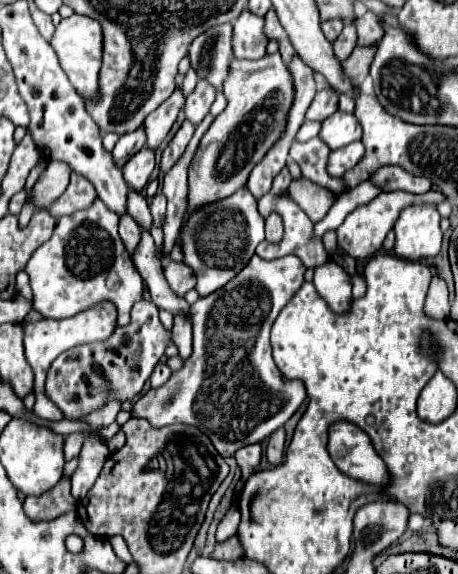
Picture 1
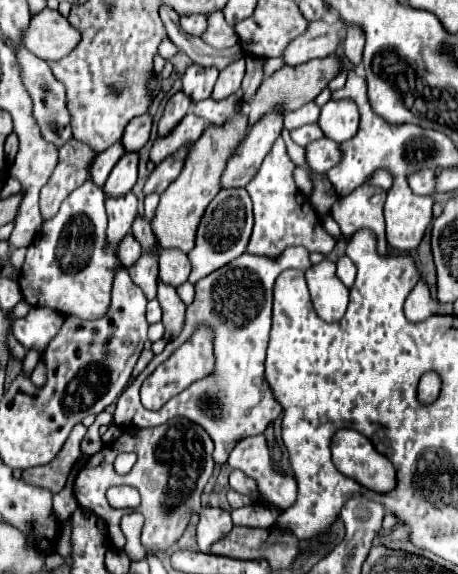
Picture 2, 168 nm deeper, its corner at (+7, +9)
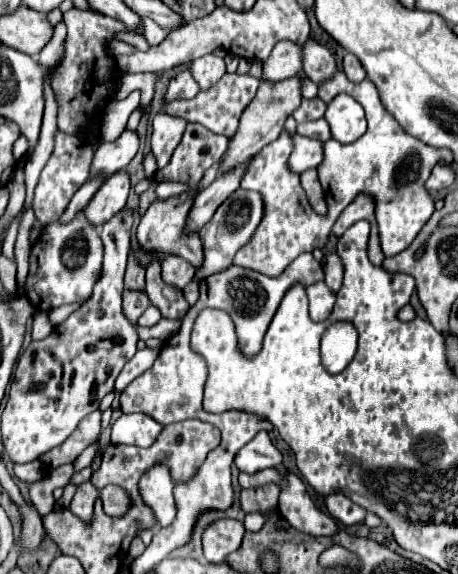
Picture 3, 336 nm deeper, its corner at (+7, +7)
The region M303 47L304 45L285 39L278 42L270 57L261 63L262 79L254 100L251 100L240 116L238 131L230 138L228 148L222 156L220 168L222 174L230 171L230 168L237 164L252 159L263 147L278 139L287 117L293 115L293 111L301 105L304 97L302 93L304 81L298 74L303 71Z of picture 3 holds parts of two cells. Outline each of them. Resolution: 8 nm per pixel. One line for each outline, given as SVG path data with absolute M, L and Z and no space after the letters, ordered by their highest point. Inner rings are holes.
M287 39L278 42L270 57L261 63L262 79L279 82L298 76L303 71L303 47L304 45Z
M299 75L279 82L260 80L254 100L251 100L249 105L245 107L240 116L238 131L230 138L228 148L222 156L222 167L220 168L222 174L230 171L230 168L237 166L237 164L252 159L263 147L267 147L267 144L278 139L284 129L283 125L287 117L293 115L293 111L299 108L303 101L303 84L304 81Z

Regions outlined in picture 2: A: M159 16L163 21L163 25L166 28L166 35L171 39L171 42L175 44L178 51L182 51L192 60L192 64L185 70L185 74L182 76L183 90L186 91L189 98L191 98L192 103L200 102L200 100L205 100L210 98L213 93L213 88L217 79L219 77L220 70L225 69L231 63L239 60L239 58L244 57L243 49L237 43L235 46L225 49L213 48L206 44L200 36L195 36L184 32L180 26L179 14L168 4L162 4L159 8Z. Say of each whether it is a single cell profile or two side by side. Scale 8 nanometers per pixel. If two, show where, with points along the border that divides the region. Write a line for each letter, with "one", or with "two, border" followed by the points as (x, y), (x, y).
A: two, border (193, 63), (214, 65), (219, 71)

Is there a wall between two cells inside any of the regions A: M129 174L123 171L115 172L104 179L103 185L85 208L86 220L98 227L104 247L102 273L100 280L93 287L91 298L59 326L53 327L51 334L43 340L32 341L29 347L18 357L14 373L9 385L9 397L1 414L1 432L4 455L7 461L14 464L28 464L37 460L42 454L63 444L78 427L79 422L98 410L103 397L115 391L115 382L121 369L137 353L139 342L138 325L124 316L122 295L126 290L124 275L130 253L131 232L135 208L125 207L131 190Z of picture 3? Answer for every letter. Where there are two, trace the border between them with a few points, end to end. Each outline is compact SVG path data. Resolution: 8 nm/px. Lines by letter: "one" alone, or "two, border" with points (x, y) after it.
A: two, border (125, 208), (117, 211), (98, 227)

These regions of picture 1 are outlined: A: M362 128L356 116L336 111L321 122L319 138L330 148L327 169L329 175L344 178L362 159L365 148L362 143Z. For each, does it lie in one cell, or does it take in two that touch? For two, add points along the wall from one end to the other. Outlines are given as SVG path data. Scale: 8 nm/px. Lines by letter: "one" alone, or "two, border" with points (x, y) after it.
A: two, border (361, 140), (354, 140), (344, 146), (331, 150)

